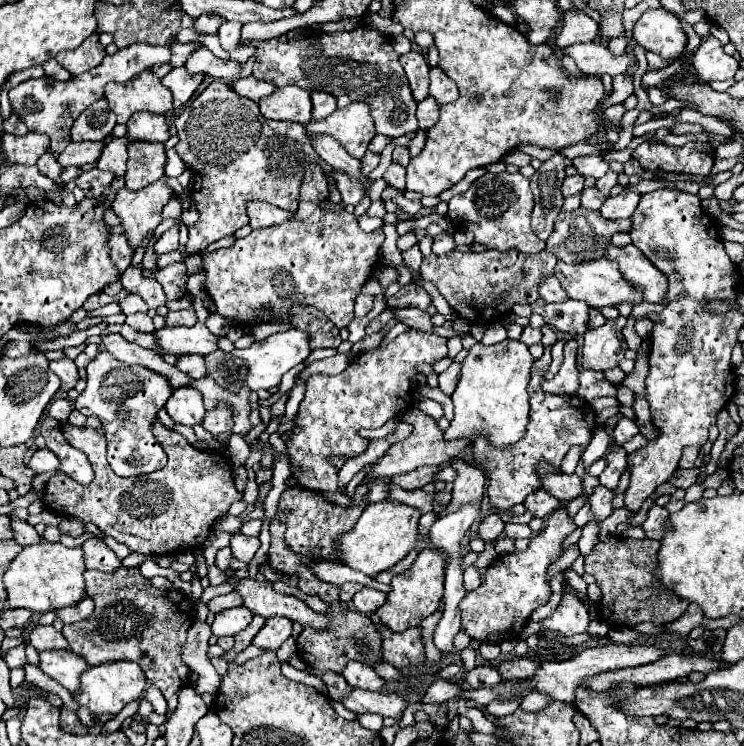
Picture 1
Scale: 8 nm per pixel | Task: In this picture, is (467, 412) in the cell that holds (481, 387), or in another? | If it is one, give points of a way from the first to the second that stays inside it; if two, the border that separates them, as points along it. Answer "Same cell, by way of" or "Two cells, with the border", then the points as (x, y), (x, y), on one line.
Same cell, by way of (475, 399)

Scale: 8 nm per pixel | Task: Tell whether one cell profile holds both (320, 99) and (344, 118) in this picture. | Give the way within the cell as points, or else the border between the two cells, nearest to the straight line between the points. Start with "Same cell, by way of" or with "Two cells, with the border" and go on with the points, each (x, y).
Two cells, with the border (311, 122), (321, 121), (322, 119), (328, 117), (328, 115), (331, 115), (337, 109)

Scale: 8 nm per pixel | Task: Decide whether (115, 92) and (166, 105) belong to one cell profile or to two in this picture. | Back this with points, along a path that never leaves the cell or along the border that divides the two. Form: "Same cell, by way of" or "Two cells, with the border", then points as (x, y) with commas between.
Same cell, by way of (139, 98)

